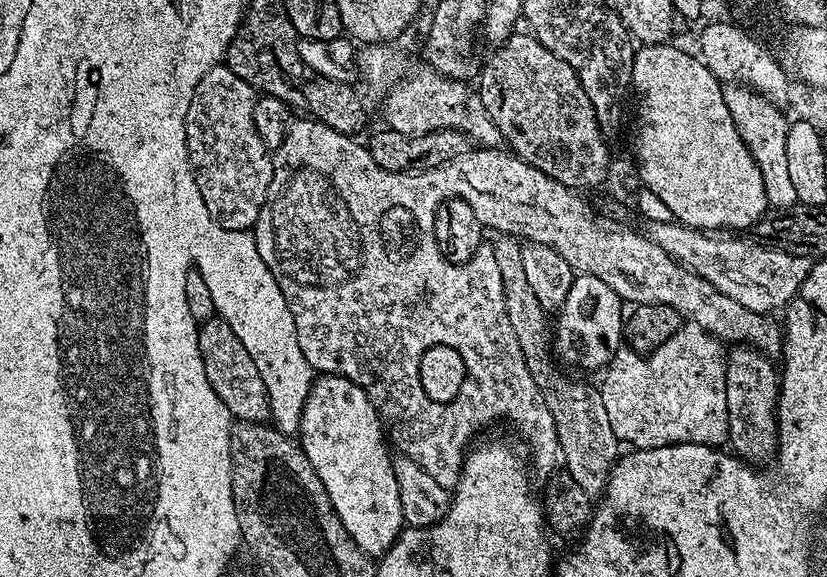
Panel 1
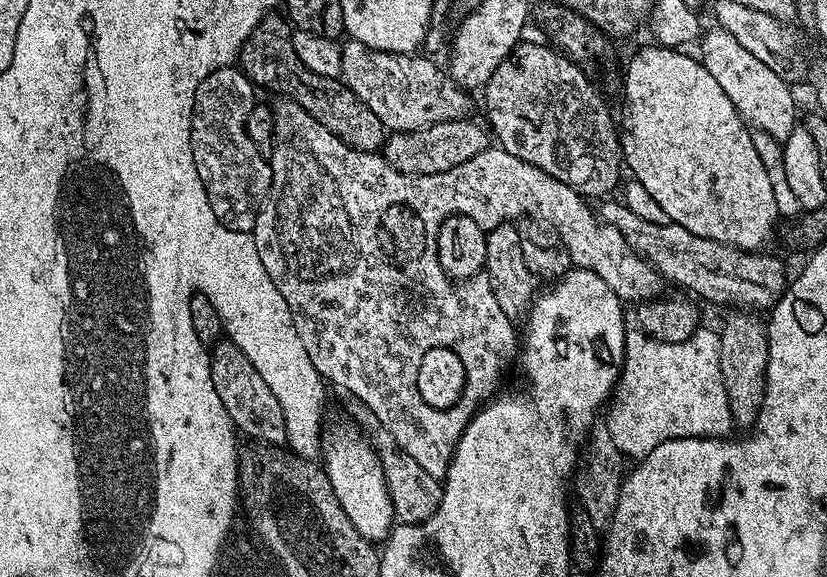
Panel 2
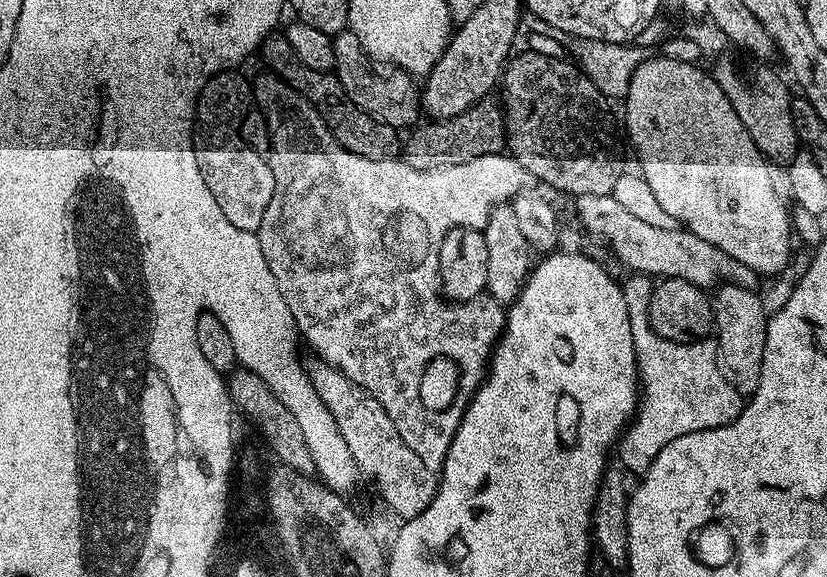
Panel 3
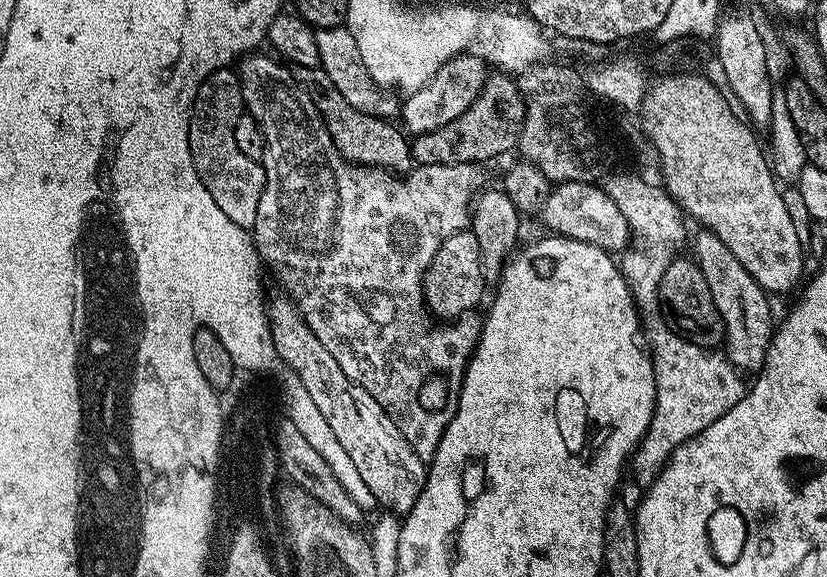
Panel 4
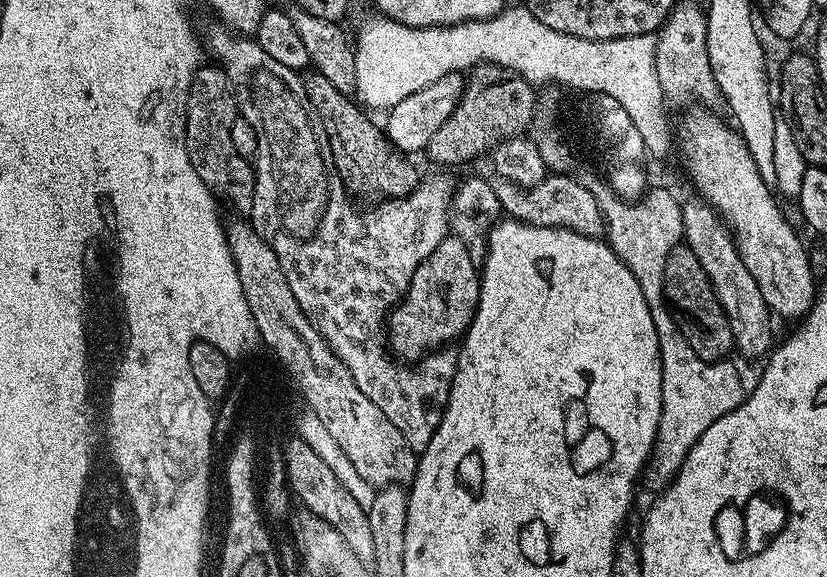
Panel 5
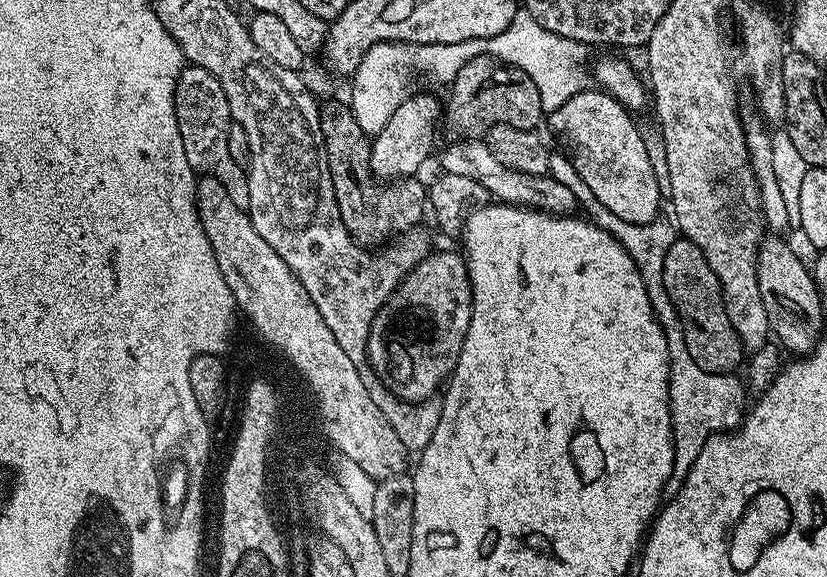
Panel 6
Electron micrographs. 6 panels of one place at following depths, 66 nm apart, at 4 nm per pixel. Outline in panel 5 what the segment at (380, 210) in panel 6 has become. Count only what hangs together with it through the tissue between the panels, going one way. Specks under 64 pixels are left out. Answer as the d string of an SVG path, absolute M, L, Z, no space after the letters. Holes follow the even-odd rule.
M311 75L303 79L304 89L326 130L332 157L335 158L335 168L343 178L344 186L349 193L394 196L414 191L420 184L422 172L409 161L411 160L409 157L390 147L385 129L381 125L379 128L363 112L365 109L352 101L351 95L338 91L331 82L326 82L326 78L322 75Z

